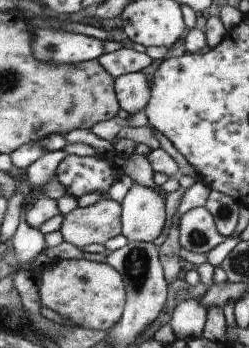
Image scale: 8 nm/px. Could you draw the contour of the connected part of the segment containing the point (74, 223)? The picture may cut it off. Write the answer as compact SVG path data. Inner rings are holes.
M108 197L63 216L59 230L63 242L81 250L91 244L105 244L120 234L120 205Z

